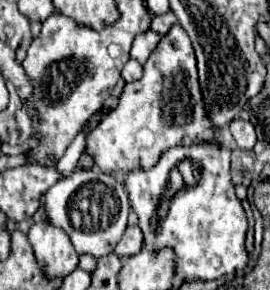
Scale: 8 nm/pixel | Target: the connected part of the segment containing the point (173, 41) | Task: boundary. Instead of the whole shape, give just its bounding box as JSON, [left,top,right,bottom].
[86,24,222,174]

